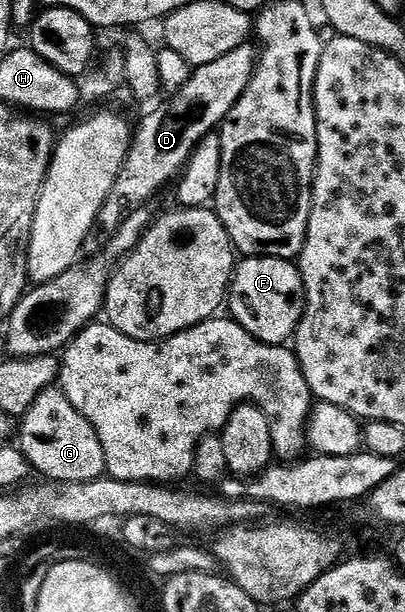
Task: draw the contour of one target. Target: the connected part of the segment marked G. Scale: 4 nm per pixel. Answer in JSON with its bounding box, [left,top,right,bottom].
[16,386,106,483]

